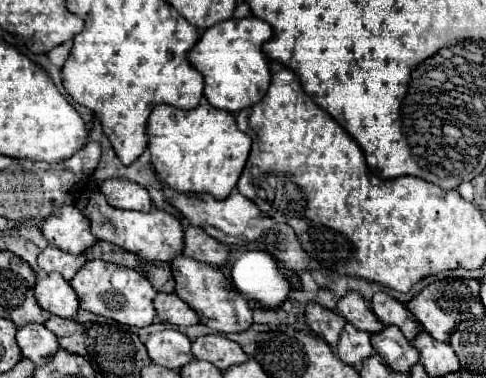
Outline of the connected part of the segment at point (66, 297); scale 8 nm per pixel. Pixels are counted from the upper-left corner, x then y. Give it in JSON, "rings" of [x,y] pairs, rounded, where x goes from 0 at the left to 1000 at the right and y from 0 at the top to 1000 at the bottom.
{"rings":[[[123,725],[82,735],[70,757],[70,772],[78,804],[123,841],[152,841],[165,820],[156,772],[132,735],[123,735]]]}

